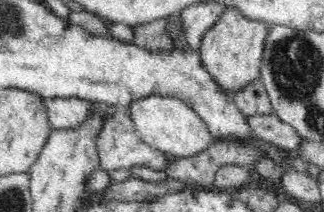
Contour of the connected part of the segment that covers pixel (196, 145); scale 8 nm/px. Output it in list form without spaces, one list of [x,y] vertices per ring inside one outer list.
[[[150,94],[129,103],[130,117],[137,137],[150,147],[164,152],[167,156],[189,156],[202,152],[212,143],[213,136],[206,122],[186,100],[178,96]]]

